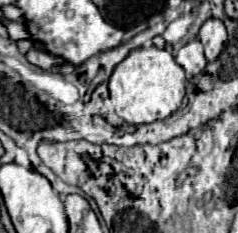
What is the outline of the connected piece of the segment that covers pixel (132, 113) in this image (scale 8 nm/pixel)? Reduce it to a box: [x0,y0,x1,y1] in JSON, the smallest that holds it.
[109,48,187,124]

